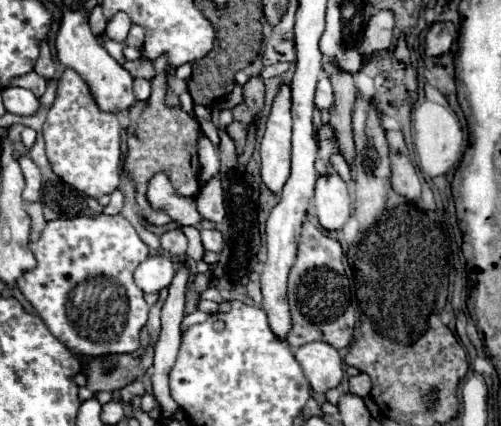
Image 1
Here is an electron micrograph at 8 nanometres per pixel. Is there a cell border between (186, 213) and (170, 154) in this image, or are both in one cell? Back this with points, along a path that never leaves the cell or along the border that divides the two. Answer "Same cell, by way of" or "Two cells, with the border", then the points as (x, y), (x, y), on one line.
Two cells, with the border (149, 182), (158, 172), (165, 172), (168, 175), (170, 182), (174, 185), (175, 191), (180, 196), (187, 196), (191, 199), (195, 199)

